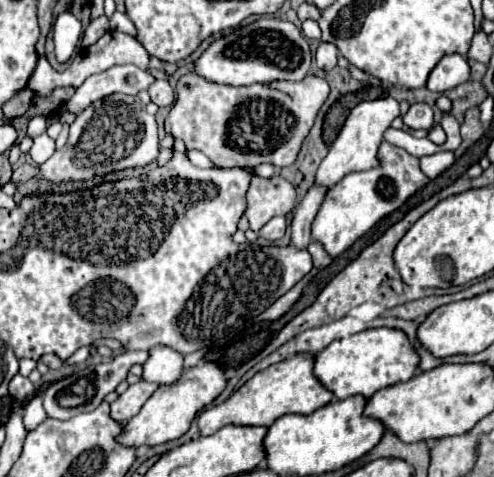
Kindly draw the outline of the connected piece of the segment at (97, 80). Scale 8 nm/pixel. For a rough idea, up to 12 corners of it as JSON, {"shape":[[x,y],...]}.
{"shape":[[135,65],[91,75],[63,103],[81,113],[111,93],[137,95],[155,77]]}

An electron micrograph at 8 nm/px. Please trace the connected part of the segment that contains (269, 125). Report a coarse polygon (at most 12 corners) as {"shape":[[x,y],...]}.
{"shape":[[187,73],[165,131],[219,169],[295,163],[329,83]]}

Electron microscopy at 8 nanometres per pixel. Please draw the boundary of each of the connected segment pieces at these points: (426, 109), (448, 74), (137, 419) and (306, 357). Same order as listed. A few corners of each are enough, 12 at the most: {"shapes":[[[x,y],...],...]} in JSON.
{"shapes":[[[415,103],[403,115],[411,129],[431,129],[433,109]],[[447,55],[431,71],[427,89],[445,91],[469,79],[467,59]],[[219,363],[161,385],[123,427],[127,447],[179,439],[227,387]],[[299,353],[201,413],[201,435],[271,425],[335,399]]]}

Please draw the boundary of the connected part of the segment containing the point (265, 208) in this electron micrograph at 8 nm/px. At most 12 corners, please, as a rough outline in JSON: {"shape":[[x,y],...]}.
{"shape":[[253,175],[245,217],[255,233],[295,207],[295,187]]}

